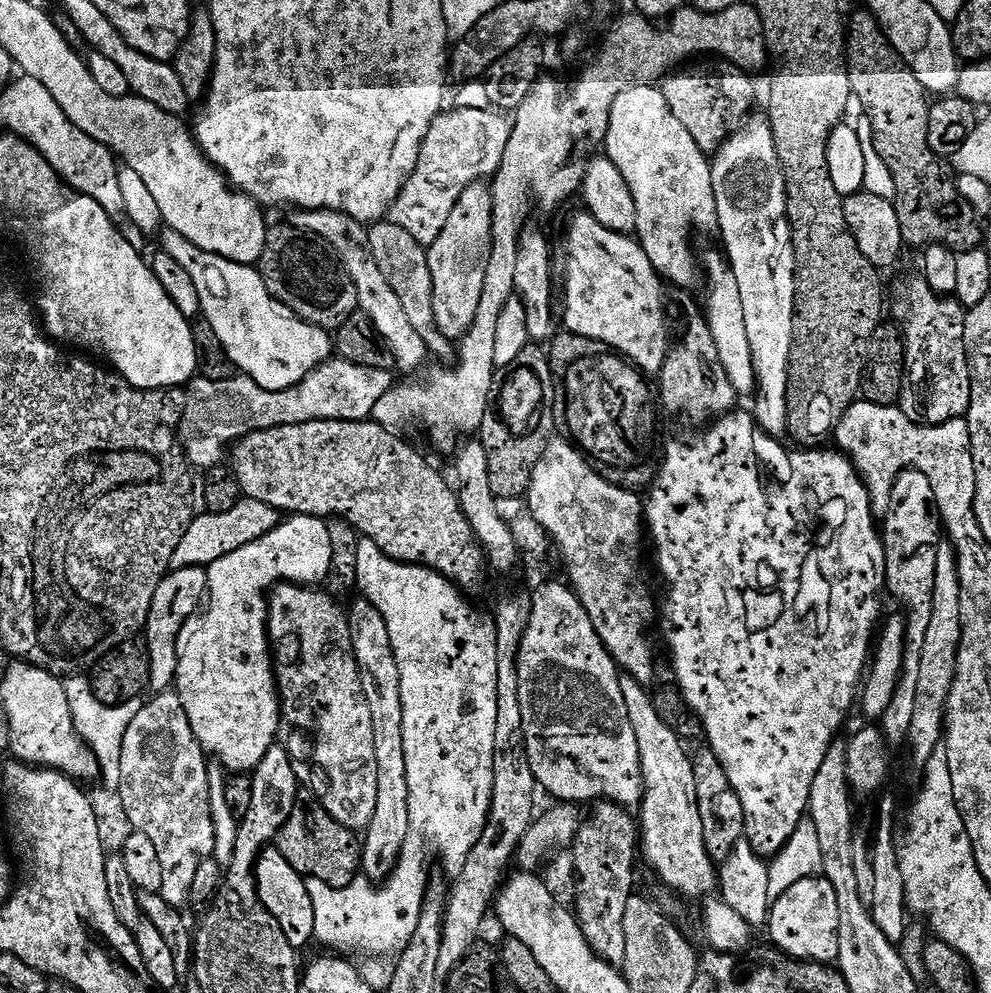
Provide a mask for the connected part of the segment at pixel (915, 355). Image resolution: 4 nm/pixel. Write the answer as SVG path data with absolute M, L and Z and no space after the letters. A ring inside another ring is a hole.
M923 275L908 276L890 288L890 316L904 334L904 384L898 407L915 424L945 424L968 415L972 379L968 373L968 355L964 345L966 309L959 300L940 295L926 282Z

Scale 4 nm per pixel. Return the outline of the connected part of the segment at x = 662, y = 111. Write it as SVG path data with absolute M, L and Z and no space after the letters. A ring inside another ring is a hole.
M643 84L637 88L626 90L614 98L614 106L610 110L608 136L604 139L608 159L618 166L622 178L626 178L626 186L630 186L630 194L634 194L634 210L636 211L635 239L642 246L646 258L659 272L665 281L673 280L680 288L688 288L698 276L698 260L692 257L692 248L688 245L688 235L692 228L702 231L713 231L716 228L716 199L712 182L712 166L709 157L690 138L690 134L670 114L670 106L666 106L666 98L659 87Z

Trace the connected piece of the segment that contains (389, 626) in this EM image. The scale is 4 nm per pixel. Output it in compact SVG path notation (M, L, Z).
M361 539L358 546L358 578L356 579L359 591L363 599L366 599L382 614L386 622L386 630L390 630L390 646L394 650L394 658L398 664L398 682L400 683L400 694L402 696L402 750L406 756L406 786L408 787L408 806L410 812L410 828L406 834L406 842L400 851L400 857L396 863L396 868L388 875L387 880L377 886L367 878L358 878L350 886L345 888L334 888L326 894L324 883L321 880L309 879L308 890L310 899L314 904L314 936L315 943L325 944L325 949L335 950L340 954L352 954L348 952L361 952L364 956L389 956L395 957L401 953L411 938L414 937L414 930L418 929L419 914L422 913L424 895L430 879L428 867L432 864L432 859L437 856L440 864L445 868L443 871L449 877L456 875L466 866L466 858L470 858L470 850L478 842L482 830L488 821L490 814L490 802L492 801L492 791L494 790L494 730L498 723L498 650L496 649L496 621L491 615L483 616L480 612L475 612L467 604L465 593L461 592L455 584L451 584L437 572L430 571L429 568L421 568L419 564L402 564L385 556L374 542Z

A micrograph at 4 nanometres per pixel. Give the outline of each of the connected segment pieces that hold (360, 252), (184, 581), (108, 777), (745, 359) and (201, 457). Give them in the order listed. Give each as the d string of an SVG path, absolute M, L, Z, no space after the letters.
M308 209L295 211L290 218L293 228L302 229L309 232L321 240L326 241L329 247L337 255L341 267L351 281L354 282L358 291L359 311L361 311L369 321L375 326L383 340L390 346L394 353L397 369L404 372L412 372L418 369L425 358L428 358L429 350L425 346L425 340L410 323L410 318L406 315L406 310L402 307L402 302L391 289L389 282L382 275L382 270L378 267L371 254L367 243L367 229L365 225L357 222L338 211L310 211Z
M177 568L169 571L154 590L154 602L150 606L148 623L142 633L143 643L148 646L150 678L148 683L153 693L169 691L176 682L178 654L176 643L184 623L201 611L208 595L208 573L204 568Z
M84 674L65 679L64 689L66 698L70 702L70 714L74 718L76 733L98 762L102 781L104 780L105 786L112 790L119 789L122 778L122 738L126 738L126 730L130 722L134 722L141 701L127 700L124 704L105 704L94 694L92 681Z
M719 251L708 252L702 256L702 272L708 275L708 308L706 319L708 329L718 348L720 364L726 370L726 378L738 394L755 393L756 375L754 358L750 354L750 338L746 338L746 314L742 314L742 294L738 294L738 278L734 278L731 267Z
M339 358L320 364L297 385L271 392L252 379L237 374L231 380L196 378L187 385L182 411L178 416L178 444L193 469L217 467L237 440L258 430L315 420L367 420L374 402L394 383L392 372L354 366Z

